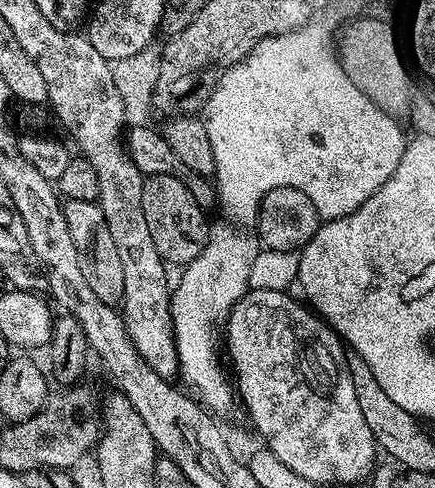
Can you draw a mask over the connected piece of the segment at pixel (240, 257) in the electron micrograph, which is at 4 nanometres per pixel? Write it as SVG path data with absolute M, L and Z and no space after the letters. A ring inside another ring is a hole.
M214 224L209 230L209 239L203 251L199 251L198 257L191 265L184 266L185 289L174 288L169 299L171 323L176 332L175 347L180 384L214 415L221 415L225 409L224 405L235 401L234 388L230 384L225 385L225 375L217 369L219 326L226 320L229 310L240 303L245 290L286 292L296 284L300 257L298 250L259 251L249 267L253 245L249 242L248 235L233 225Z

